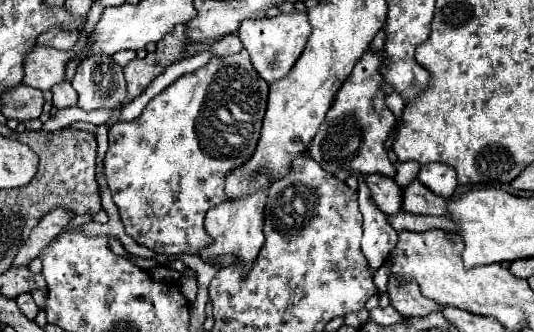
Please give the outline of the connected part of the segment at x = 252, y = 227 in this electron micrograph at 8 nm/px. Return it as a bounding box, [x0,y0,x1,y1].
[198,184,270,268]

